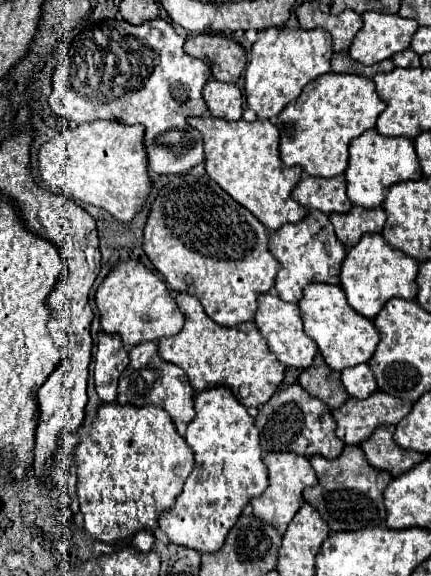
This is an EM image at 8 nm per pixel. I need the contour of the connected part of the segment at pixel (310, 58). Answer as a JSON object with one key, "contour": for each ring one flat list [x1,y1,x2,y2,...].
{"contour":[[267,28,263,32,259,32,259,40,253,44,251,54,249,54,249,62,247,62,247,70,245,70,245,96,247,96,247,104,249,108,253,108,257,112,259,120,267,120,277,116,287,104,295,102,303,90,305,84,309,84,311,80,331,72,331,38,327,30,315,28,315,30,301,30,301,28]]}

